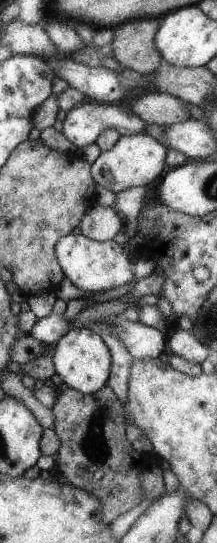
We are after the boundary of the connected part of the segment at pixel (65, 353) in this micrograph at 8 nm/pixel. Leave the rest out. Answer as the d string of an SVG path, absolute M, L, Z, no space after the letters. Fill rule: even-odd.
M72 328L59 337L52 348L54 372L70 389L88 395L101 389L110 376L110 349L93 328Z

